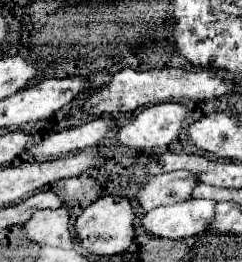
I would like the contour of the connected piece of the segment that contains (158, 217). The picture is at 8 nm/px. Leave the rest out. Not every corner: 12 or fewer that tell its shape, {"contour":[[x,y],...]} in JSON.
{"contour":[[213,200],[159,206],[141,218],[149,234],[171,240],[205,234]]}

